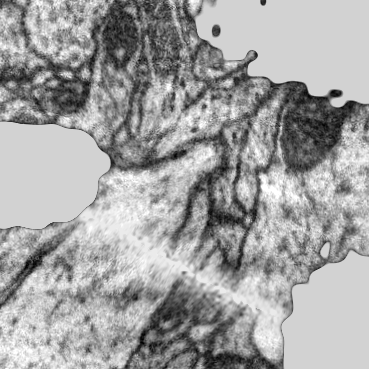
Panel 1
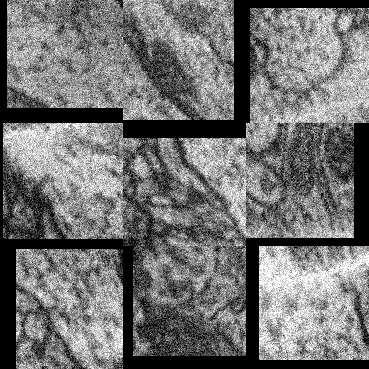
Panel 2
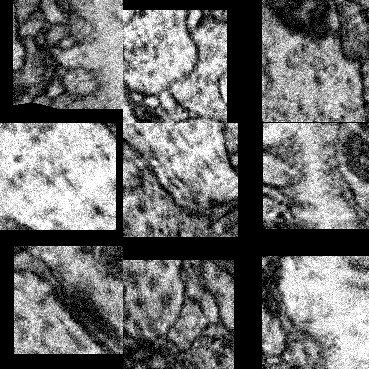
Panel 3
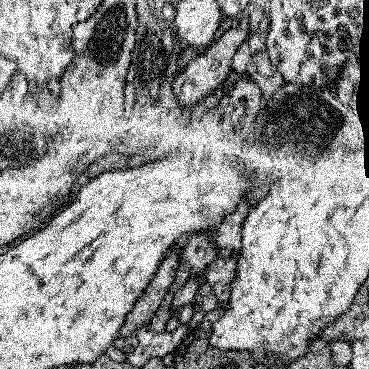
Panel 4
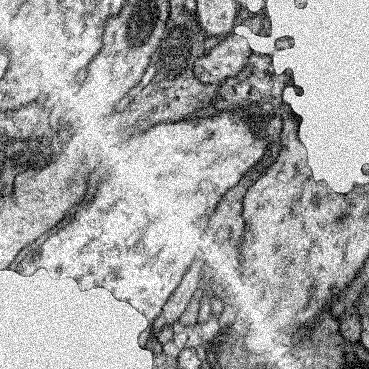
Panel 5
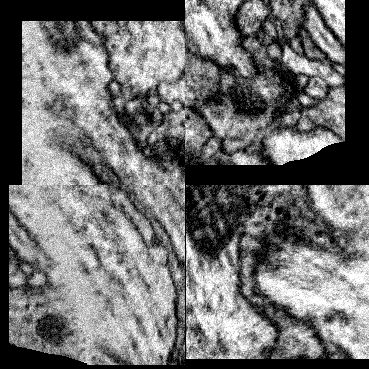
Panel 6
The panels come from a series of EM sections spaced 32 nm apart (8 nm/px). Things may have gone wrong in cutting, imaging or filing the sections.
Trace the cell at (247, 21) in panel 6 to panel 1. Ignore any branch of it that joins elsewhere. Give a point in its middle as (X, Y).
(231, 234)

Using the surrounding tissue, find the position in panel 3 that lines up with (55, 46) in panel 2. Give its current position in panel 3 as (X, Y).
(31, 162)

